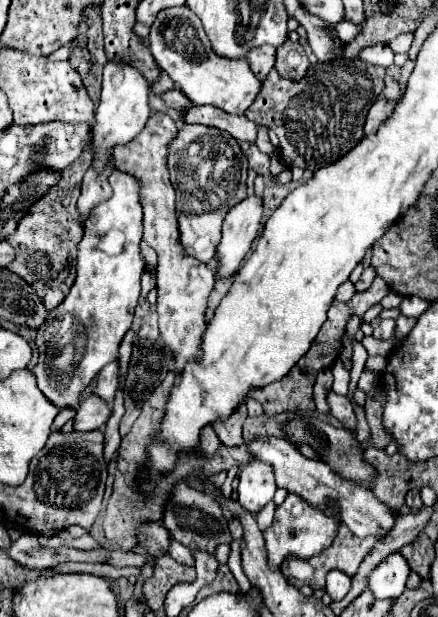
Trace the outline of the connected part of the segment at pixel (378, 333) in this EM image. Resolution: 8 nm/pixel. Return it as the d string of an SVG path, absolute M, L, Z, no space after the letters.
M394 319L380 320L380 324L373 330L372 336L376 339L389 339L393 337L396 327L396 321Z

